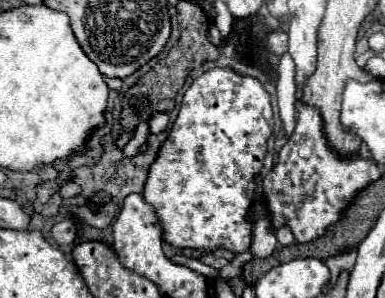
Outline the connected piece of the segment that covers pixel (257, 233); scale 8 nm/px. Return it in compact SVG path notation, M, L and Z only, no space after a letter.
M259 219L253 229L253 243L251 243L251 253L255 257L269 257L277 247L277 239L273 233L267 231L267 221Z

